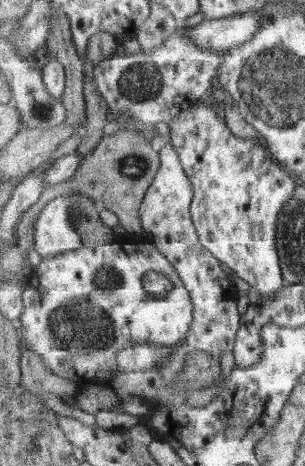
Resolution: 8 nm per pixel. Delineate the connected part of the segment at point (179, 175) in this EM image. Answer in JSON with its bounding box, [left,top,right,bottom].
[140,142,242,380]

